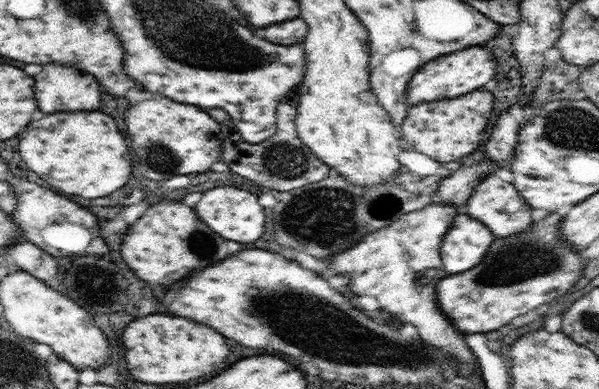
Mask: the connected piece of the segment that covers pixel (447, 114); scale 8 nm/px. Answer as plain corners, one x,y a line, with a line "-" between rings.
485,89
473,90
457,98
422,102
410,107
399,128
401,146
434,158
437,162
460,160
475,151
493,112
494,96

